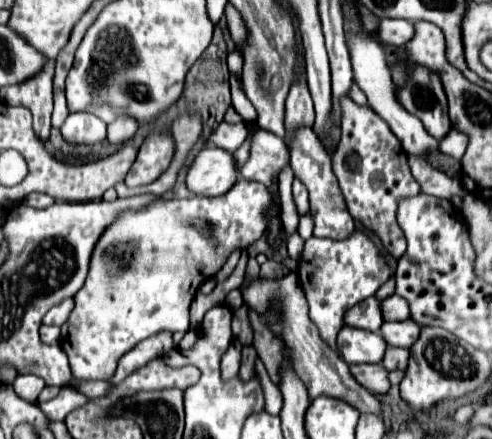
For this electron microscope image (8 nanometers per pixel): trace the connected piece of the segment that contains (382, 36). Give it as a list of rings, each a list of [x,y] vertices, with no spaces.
[[[385,18],[377,26],[377,36],[383,46],[403,46],[407,40],[411,40],[413,22],[409,20],[391,20]]]

